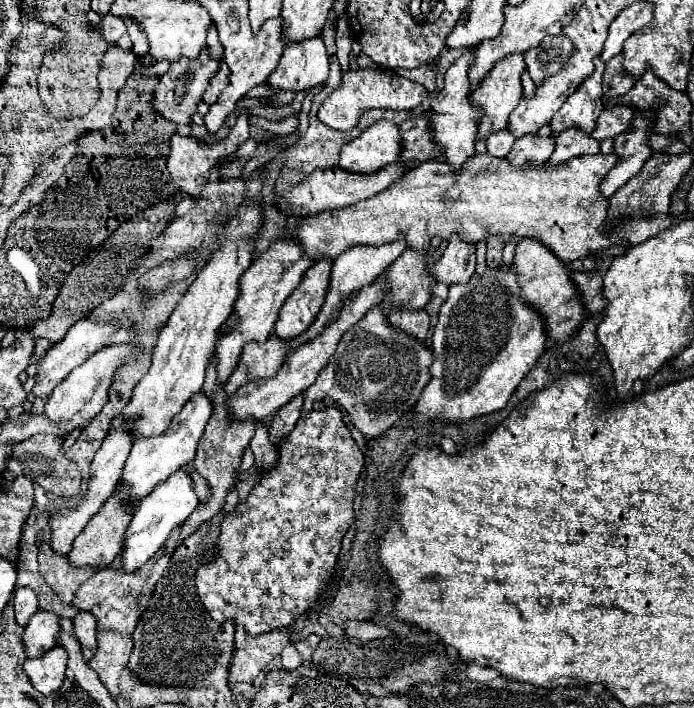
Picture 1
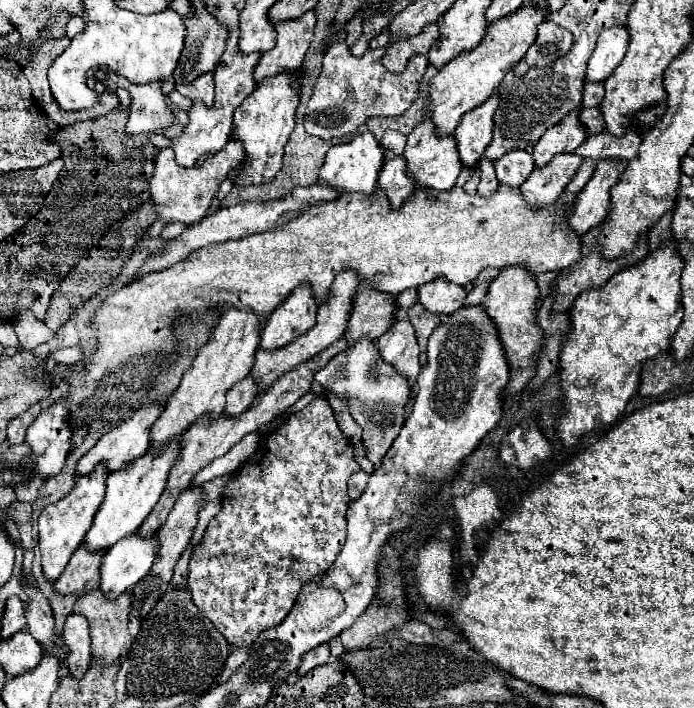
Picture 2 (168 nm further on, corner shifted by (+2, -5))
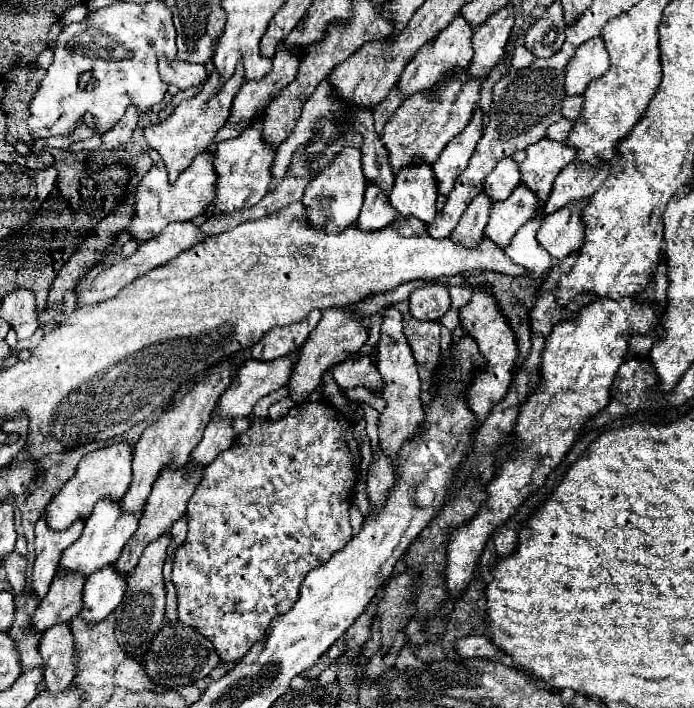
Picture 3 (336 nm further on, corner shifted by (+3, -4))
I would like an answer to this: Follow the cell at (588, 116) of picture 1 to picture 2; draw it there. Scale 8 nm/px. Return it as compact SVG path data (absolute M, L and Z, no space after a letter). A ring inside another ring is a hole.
M580 109L566 115L562 119L562 123L558 123L556 127L550 127L550 131L546 131L540 137L540 141L534 145L532 159L538 169L546 167L554 155L572 153L576 147L580 147L586 141L588 135L586 135L582 123L578 121L578 113L580 113Z

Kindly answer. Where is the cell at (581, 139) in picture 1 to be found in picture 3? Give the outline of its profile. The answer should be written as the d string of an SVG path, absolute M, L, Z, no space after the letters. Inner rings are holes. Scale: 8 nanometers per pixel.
M519 184L507 200L493 204L485 236L497 242L499 246L507 246L515 232L541 208L541 200L527 186Z

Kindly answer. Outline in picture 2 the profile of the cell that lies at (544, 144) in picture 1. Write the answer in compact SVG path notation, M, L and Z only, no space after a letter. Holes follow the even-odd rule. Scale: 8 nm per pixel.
M522 149L510 151L494 163L494 169L496 169L496 179L502 185L520 187L528 179L528 175L534 171L532 155L522 151Z

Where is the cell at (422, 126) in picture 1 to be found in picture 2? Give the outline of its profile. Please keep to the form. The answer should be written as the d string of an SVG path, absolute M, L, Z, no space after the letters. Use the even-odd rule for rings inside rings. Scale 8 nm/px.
M392 151L384 153L384 165L378 173L378 189L384 191L392 209L398 209L406 203L406 199L414 191L414 181L406 175L406 161L404 157L396 157Z

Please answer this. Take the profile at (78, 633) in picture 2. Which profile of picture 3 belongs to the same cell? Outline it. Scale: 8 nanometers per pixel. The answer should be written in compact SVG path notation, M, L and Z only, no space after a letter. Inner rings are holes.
M57 624L49 630L43 632L39 652L43 658L43 668L45 668L45 682L47 688L53 692L61 692L73 684L73 674L77 674L77 650L73 642L73 634L69 624Z

